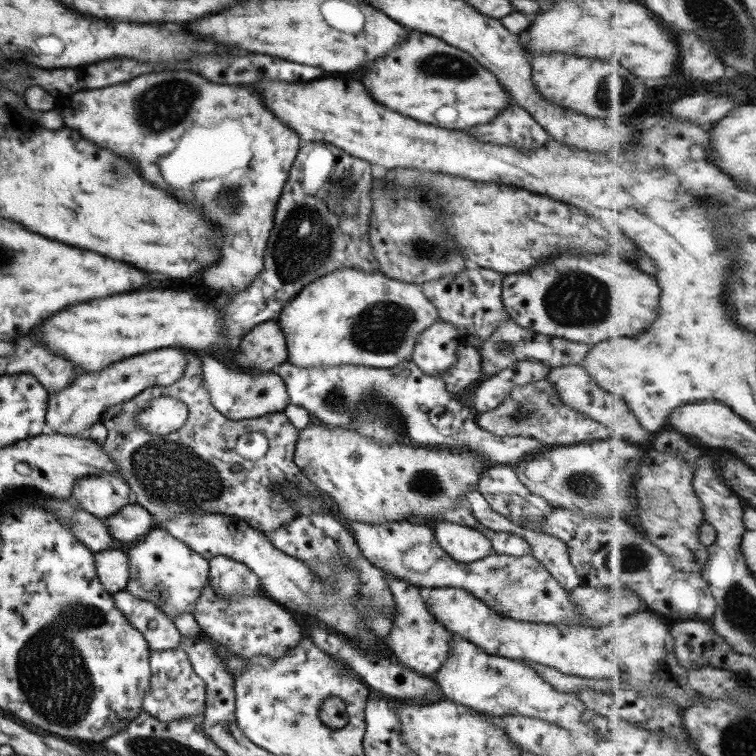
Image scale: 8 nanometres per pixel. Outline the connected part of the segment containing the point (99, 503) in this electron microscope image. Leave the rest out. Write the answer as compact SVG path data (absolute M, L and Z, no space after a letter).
M93 473L77 479L70 497L79 508L100 519L106 519L128 503L130 490L115 473Z

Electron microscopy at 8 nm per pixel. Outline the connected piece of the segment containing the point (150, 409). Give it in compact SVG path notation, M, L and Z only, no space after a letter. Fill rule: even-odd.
M158 396L141 409L136 421L152 435L166 435L177 430L186 416L187 408L183 402L171 396Z

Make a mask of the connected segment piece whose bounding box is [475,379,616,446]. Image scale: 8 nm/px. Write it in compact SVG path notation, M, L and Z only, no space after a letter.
M546 379L533 380L512 388L497 409L476 414L475 417L479 428L495 436L534 438L549 446L592 442L616 434L616 429L610 429L563 405Z

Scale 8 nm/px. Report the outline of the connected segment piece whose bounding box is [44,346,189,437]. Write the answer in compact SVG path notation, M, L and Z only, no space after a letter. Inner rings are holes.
M163 347L157 350L136 354L110 364L101 372L83 372L75 366L76 377L69 386L48 394L44 424L46 431L75 437L82 434L108 407L127 402L144 388L169 386L184 375L186 354L189 351L179 347Z

